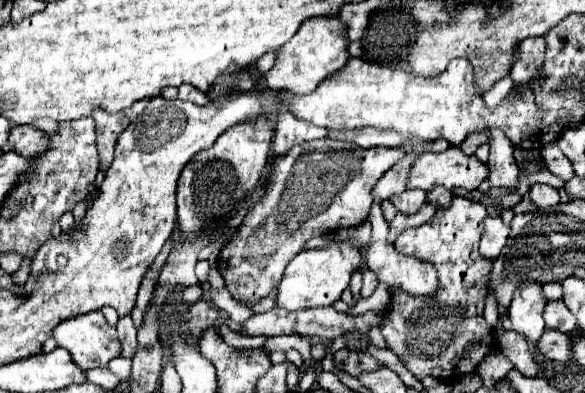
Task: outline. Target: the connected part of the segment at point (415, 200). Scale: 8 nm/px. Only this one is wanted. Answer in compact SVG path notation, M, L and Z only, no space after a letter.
M405 190L403 194L399 196L393 196L391 198L391 204L403 212L403 214L415 214L423 204L425 204L425 192L421 190Z

